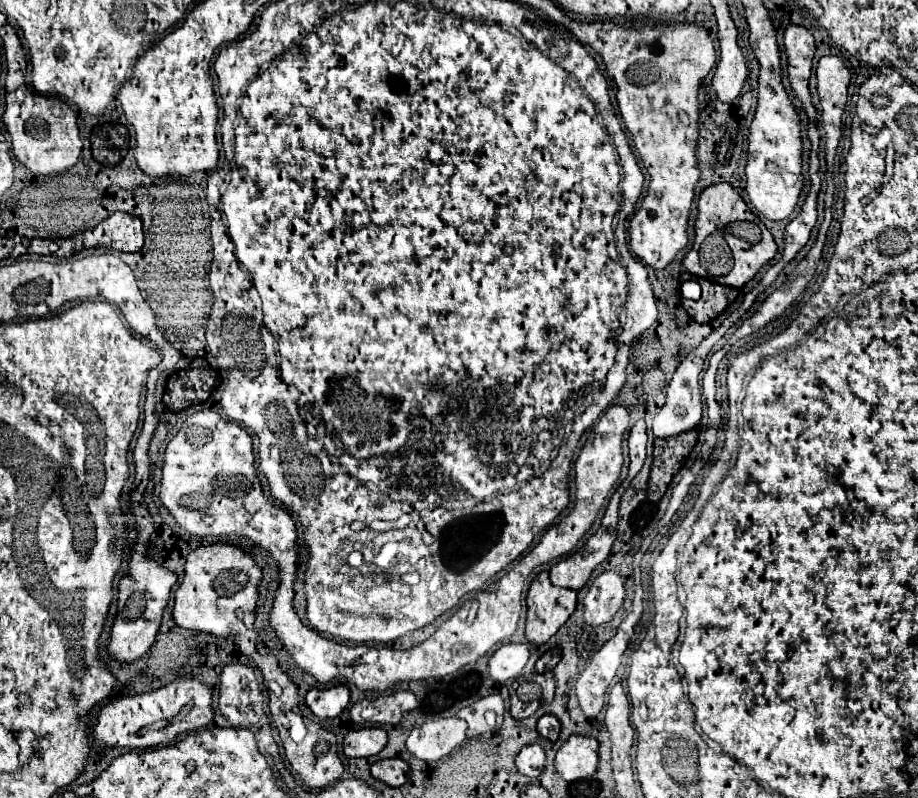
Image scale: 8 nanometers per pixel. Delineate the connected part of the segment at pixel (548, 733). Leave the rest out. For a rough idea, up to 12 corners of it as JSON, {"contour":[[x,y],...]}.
{"contour":[[554,715],[538,719],[538,733],[556,741],[560,723]]}

